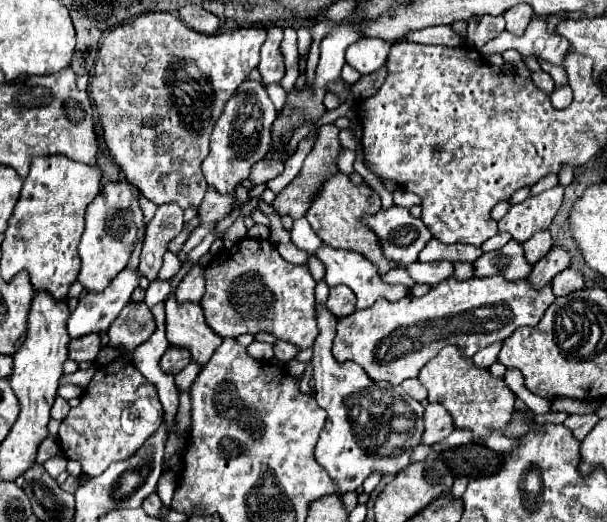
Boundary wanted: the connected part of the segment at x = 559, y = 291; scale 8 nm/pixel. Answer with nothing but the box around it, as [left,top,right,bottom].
[553,268,585,296]

